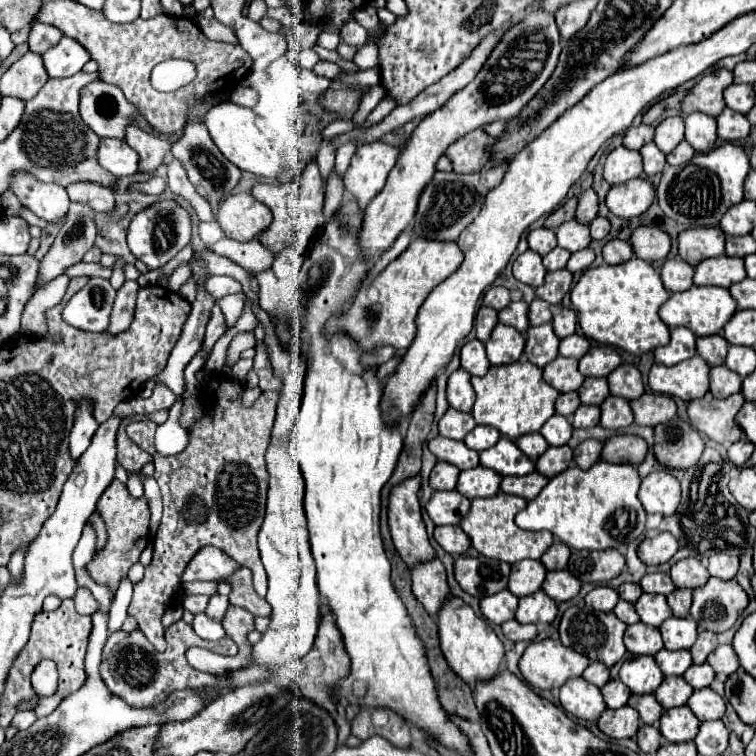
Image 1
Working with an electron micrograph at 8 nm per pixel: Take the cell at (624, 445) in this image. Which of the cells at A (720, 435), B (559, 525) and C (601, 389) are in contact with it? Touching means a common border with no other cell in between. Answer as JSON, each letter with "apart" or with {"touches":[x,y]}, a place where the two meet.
{"A":"apart","B":{"touches":[618,463]},"C":"apart"}

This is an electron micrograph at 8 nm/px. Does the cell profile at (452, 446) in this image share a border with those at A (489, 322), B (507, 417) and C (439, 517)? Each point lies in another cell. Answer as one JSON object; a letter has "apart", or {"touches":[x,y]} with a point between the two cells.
{"A":"apart","B":"apart","C":"apart"}

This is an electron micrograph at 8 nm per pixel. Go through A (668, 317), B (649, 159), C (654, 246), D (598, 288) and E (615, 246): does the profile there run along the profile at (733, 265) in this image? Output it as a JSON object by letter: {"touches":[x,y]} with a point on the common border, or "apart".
{"A":{"touches":[711,285]},"B":"apart","C":"apart","D":"apart","E":"apart"}

